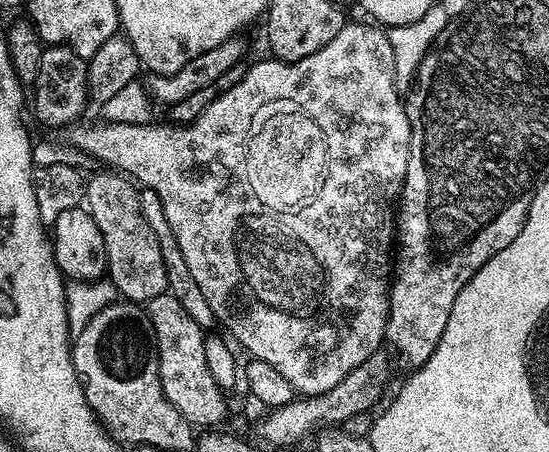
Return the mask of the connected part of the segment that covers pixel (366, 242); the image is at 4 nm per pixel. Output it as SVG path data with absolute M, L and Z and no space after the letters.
M350 21L319 52L307 56L298 62L283 62L280 60L268 60L269 62L257 62L254 66L250 65L246 69L243 80L235 84L227 92L223 92L193 122L188 124L168 124L169 126L153 126L149 122L143 124L119 124L118 122L106 122L98 120L90 126L74 124L68 127L68 145L75 149L82 150L89 154L94 163L101 164L106 162L106 167L120 172L130 179L136 180L142 187L154 189L159 201L163 204L163 213L167 222L171 226L175 240L178 241L179 249L183 252L183 257L187 262L187 267L191 270L191 275L199 284L200 291L203 292L204 299L211 306L215 318L225 316L225 288L231 290L235 284L237 270L297 270L297 278L307 278L309 276L309 266L319 266L325 268L329 276L329 300L333 300L333 306L329 308L339 308L337 302L345 300L345 316L341 316L343 324L343 334L345 336L343 344L339 346L337 352L333 352L323 364L317 368L307 368L307 364L301 368L297 366L279 366L283 375L283 380L287 380L293 385L294 391L298 395L317 395L327 392L328 389L335 387L349 372L354 372L359 364L373 353L382 349L385 342L385 325L389 319L389 288L391 285L391 255L395 250L395 203L401 193L401 185L407 176L407 156L411 152L411 124L405 111L402 91L397 89L395 84L395 52L391 52L391 40L388 33L380 25L368 24L364 26L361 22Z

